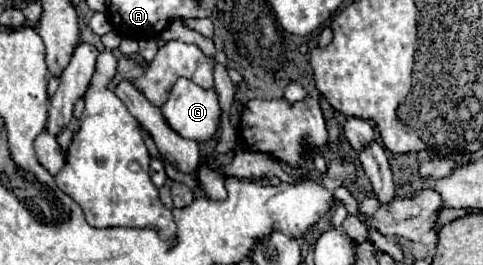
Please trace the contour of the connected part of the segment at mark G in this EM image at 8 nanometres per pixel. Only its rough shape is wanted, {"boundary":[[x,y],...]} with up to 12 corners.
{"boundary":[[179,77],[161,105],[185,139],[209,141],[221,121],[215,89]]}

